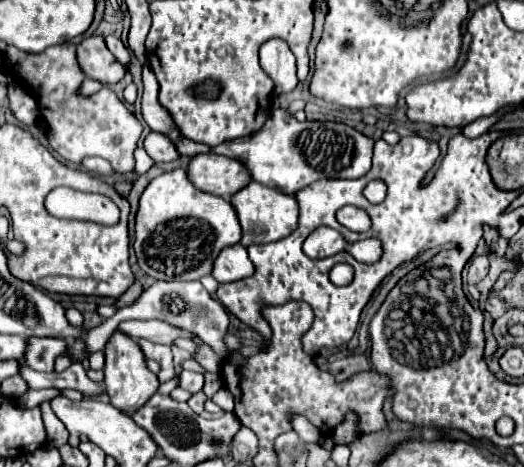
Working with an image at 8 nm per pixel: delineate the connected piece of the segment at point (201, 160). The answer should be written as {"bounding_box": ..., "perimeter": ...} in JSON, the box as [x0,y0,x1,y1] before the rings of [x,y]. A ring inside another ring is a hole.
{"bounding_box":[187,153,251,199],"perimeter":[[[215,153],[195,155],[187,167],[187,175],[197,189],[225,199],[251,183],[249,169],[241,161]]]}

